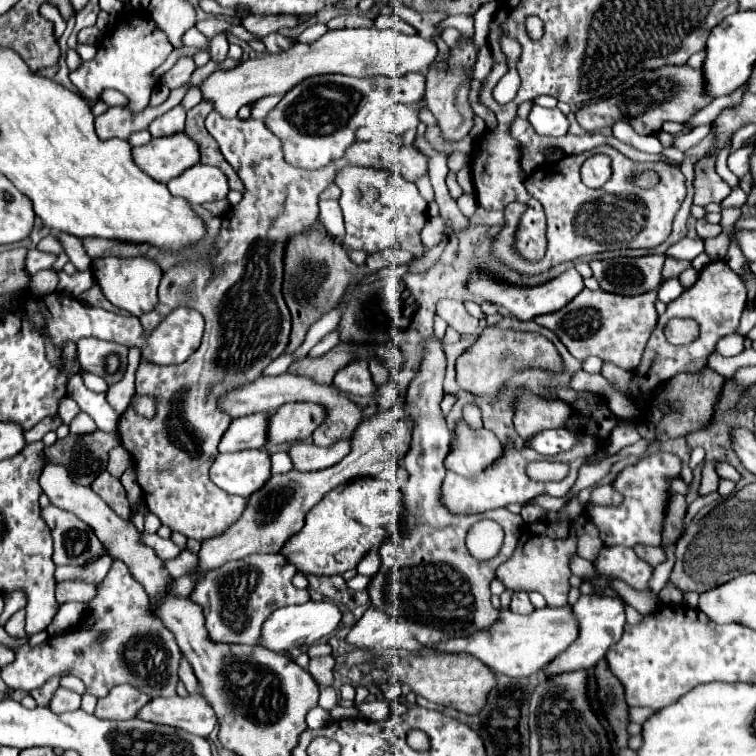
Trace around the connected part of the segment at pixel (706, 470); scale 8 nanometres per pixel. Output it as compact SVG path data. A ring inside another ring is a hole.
M716 460L712 462L706 462L704 468L702 468L702 486L700 486L700 494L710 494L710 492L716 492L718 490L718 482L720 482L720 476L716 474Z

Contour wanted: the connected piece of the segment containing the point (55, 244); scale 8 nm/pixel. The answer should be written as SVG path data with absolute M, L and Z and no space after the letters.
M50 234L50 236L42 238L42 240L40 240L40 244L38 244L36 248L40 248L42 252L50 252L50 254L60 254L60 252L62 252L62 246L60 246L60 242L56 240L56 236L54 236L54 234Z

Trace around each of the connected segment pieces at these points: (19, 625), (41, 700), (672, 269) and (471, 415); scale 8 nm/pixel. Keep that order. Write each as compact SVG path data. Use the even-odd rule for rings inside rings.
M25 608L18 610L8 622L6 622L6 632L12 636L12 638L28 638L25 627Z
M58 674L58 678L50 678L50 682L46 682L46 686L42 686L42 688L30 692L30 696L38 702L38 706L46 706L46 704L50 702L52 692L60 686L60 678L62 678L62 676L68 676L68 674Z
M666 258L666 264L664 264L664 270L662 270L662 280L668 280L668 278L678 278L686 268L690 268L692 264L690 262L684 262L684 260L674 260L674 258Z
M466 404L464 408L462 408L462 414L464 414L464 420L466 422L470 422L470 426L472 428L482 428L482 412L480 412L480 408L476 406L476 404Z

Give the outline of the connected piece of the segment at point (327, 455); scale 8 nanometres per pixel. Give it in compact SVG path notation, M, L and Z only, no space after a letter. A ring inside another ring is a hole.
M350 438L338 440L330 448L320 448L314 444L300 442L288 450L288 456L290 456L296 470L312 472L312 470L324 470L324 468L338 464L348 452L350 452Z

